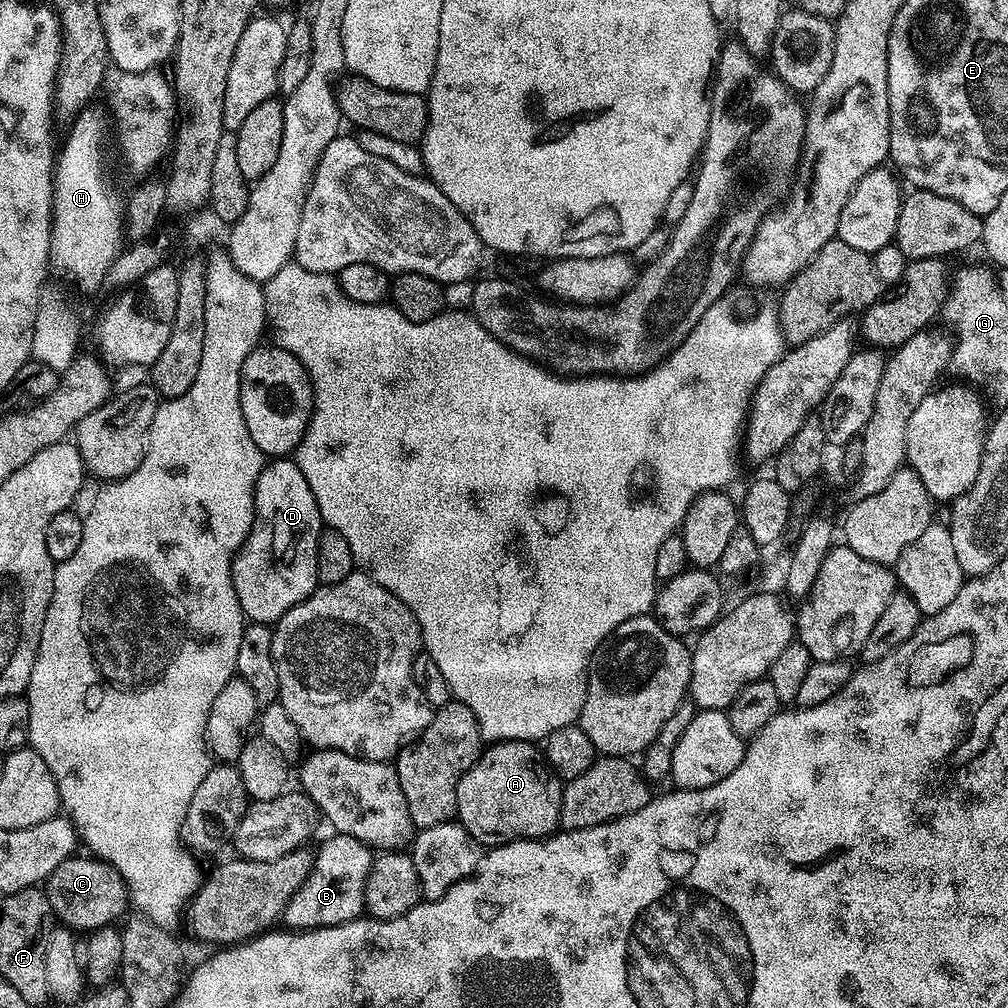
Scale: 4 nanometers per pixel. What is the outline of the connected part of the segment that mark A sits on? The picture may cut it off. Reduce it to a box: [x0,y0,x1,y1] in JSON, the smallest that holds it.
[456,740,562,846]

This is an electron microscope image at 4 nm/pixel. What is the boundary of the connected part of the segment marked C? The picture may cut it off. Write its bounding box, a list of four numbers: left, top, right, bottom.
[46,854,130,934]

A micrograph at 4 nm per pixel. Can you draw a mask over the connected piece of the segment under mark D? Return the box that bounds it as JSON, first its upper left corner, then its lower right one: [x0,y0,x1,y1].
[232,458,322,625]

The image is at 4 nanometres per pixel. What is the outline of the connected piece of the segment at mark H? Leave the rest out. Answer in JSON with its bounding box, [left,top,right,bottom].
[49,102,126,292]

